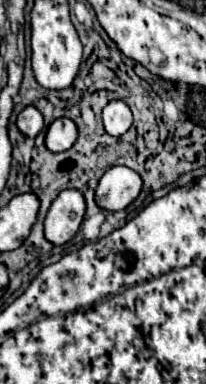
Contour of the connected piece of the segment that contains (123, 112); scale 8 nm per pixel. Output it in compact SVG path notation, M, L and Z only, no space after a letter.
M112 100L108 102L108 106L102 110L102 120L104 120L104 128L110 136L122 136L128 132L128 128L132 126L132 112L128 108L126 102L122 100Z

